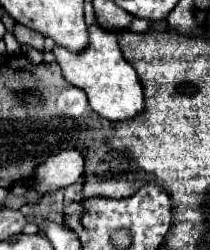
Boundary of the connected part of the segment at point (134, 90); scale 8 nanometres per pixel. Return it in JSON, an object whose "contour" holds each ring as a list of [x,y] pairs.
{"contour":[[[92,25],[88,33],[90,33],[90,45],[82,53],[72,53],[62,47],[54,47],[52,51],[58,59],[58,65],[62,67],[66,81],[82,89],[88,97],[90,107],[104,119],[124,121],[124,119],[136,117],[144,109],[144,91],[136,71],[124,59],[118,47],[118,35],[102,29],[100,25]]]}

